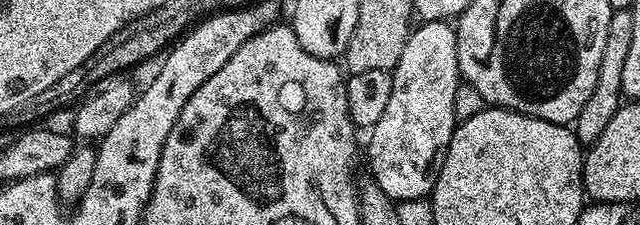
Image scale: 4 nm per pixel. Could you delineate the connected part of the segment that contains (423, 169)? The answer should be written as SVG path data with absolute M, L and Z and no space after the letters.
M426 21L418 26L415 26L411 30L408 41L404 45L404 53L400 53L400 61L394 66L390 77L392 81L392 93L388 97L388 106L384 109L384 114L380 117L380 121L376 121L376 125L369 128L368 131L368 135L370 135L369 174L376 181L376 185L380 185L380 189L384 189L384 193L388 193L388 197L392 197L396 201L404 199L424 199L433 192L434 182L438 179L438 170L442 167L442 158L446 155L450 138L456 126L456 120L452 113L452 100L456 97L456 89L460 82L460 76L458 74L458 58L456 57L456 41L458 40L458 36L455 28L446 21Z

